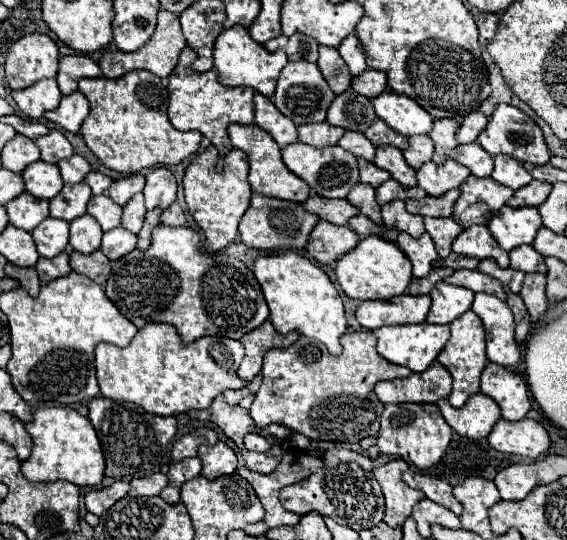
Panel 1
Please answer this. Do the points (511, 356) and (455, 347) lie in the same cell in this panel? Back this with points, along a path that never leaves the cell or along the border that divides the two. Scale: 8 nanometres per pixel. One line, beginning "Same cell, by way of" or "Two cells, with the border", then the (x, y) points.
Two cells, with the border (471, 309), (480, 317), (480, 320), (484, 325), (484, 330), (486, 333), (486, 356), (488, 357), (489, 362)

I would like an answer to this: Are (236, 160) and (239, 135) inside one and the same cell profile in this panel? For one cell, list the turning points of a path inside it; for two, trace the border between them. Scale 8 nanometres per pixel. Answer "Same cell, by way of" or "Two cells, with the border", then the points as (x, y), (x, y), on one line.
Two cells, with the border (233, 148), (242, 150), (242, 152), (245, 152), (246, 156), (248, 157), (248, 182), (250, 183), (253, 193)

